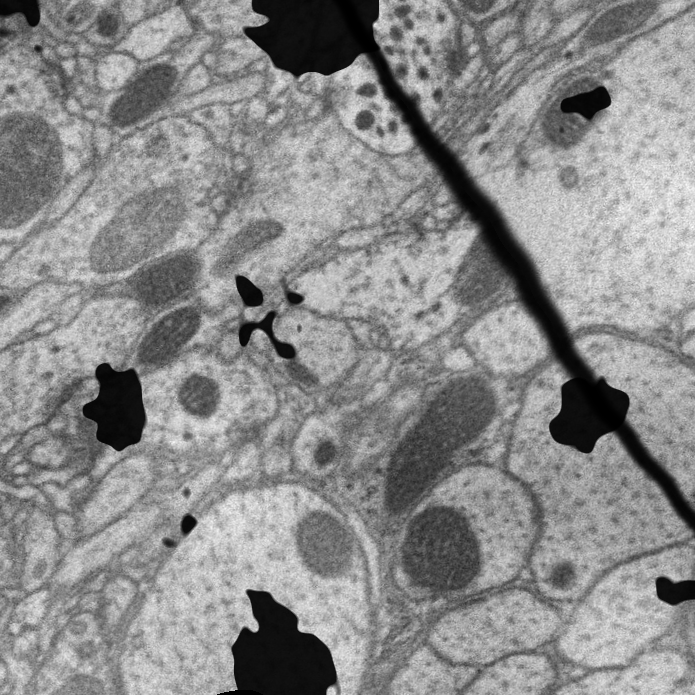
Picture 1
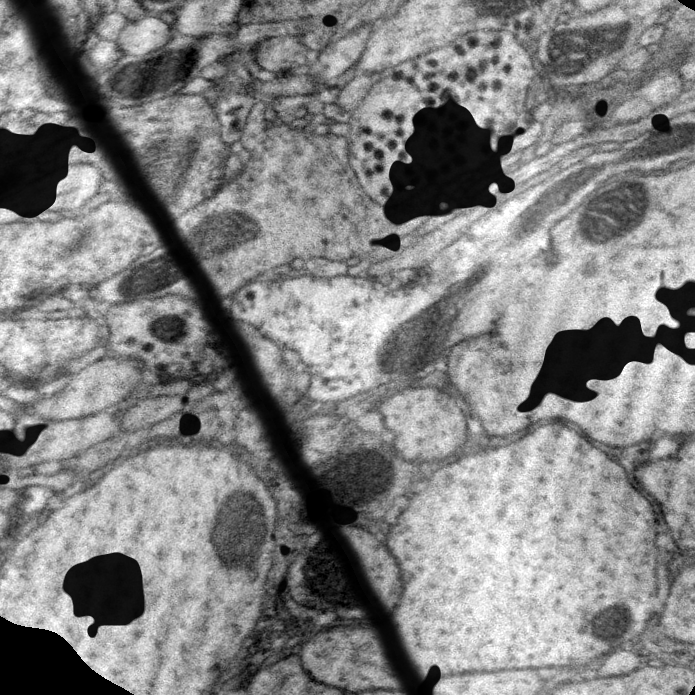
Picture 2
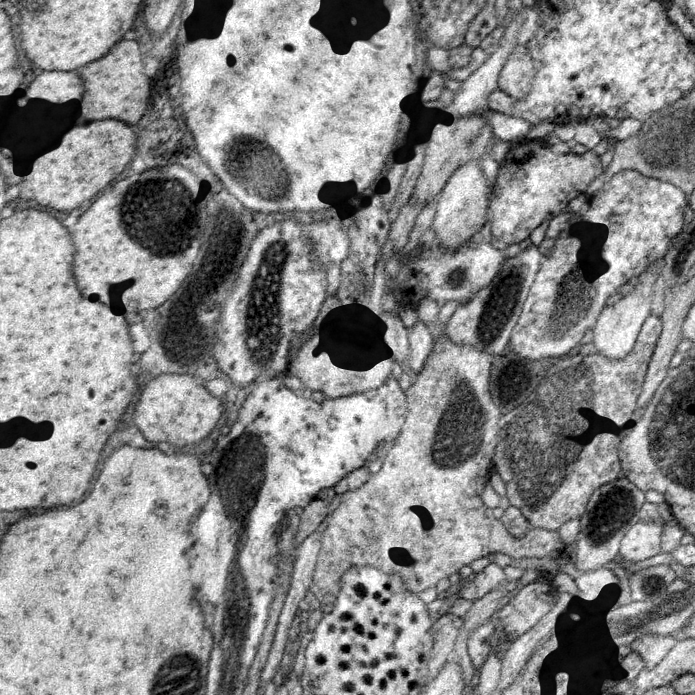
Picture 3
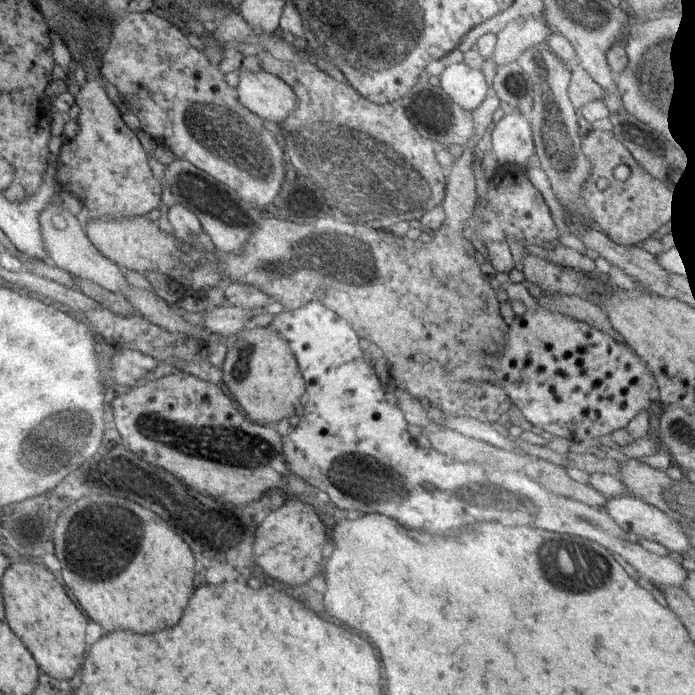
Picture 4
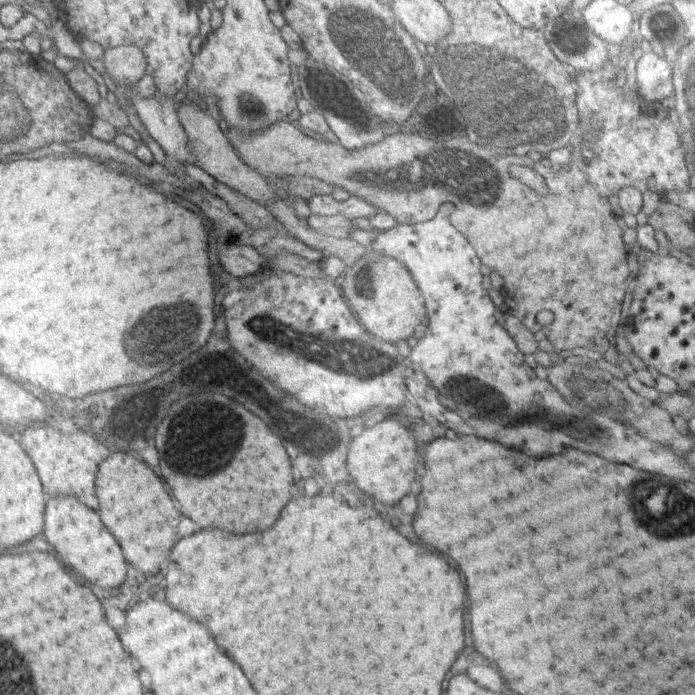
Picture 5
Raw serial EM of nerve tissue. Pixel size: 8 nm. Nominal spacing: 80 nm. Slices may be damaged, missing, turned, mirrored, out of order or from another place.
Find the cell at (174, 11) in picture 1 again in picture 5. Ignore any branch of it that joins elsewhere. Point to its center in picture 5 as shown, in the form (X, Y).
(655, 78)

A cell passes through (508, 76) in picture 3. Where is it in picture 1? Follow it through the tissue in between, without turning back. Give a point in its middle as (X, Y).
(41, 543)

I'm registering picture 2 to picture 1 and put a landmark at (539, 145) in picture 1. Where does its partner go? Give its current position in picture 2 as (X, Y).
(574, 226)

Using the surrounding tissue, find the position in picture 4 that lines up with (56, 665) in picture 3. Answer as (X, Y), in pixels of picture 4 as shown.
(540, 682)

